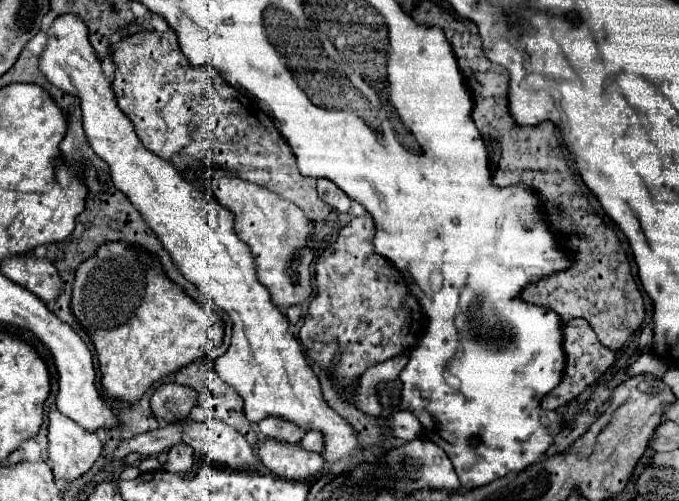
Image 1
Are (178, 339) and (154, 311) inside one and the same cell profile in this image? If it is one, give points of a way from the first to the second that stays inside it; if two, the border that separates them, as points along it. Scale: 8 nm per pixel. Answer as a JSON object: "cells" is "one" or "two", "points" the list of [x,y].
{"cells":"one","points":[[175,327]]}

